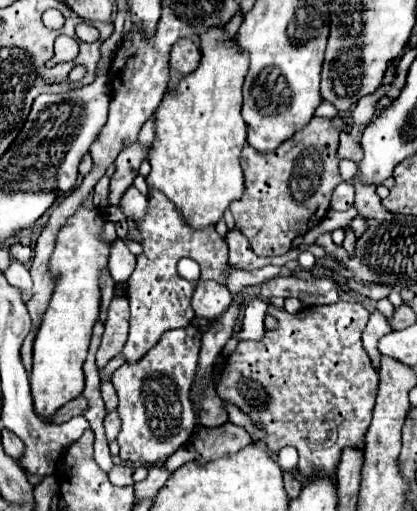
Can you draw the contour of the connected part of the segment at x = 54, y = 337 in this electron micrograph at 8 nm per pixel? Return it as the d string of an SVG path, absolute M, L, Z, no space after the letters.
M79 208L71 220L59 230L57 234L57 244L53 250L53 256L49 260L49 272L57 276L57 286L53 292L53 298L43 314L43 322L39 326L35 344L33 344L33 368L31 368L31 396L33 396L33 408L35 414L41 416L45 422L51 420L51 416L69 400L77 398L83 388L85 388L85 374L83 374L83 362L87 358L89 342L91 342L91 328L99 316L99 302L101 302L101 292L99 292L99 274L107 268L107 258L109 258L109 244L105 244L99 234L101 234L101 214L97 210L89 208Z

